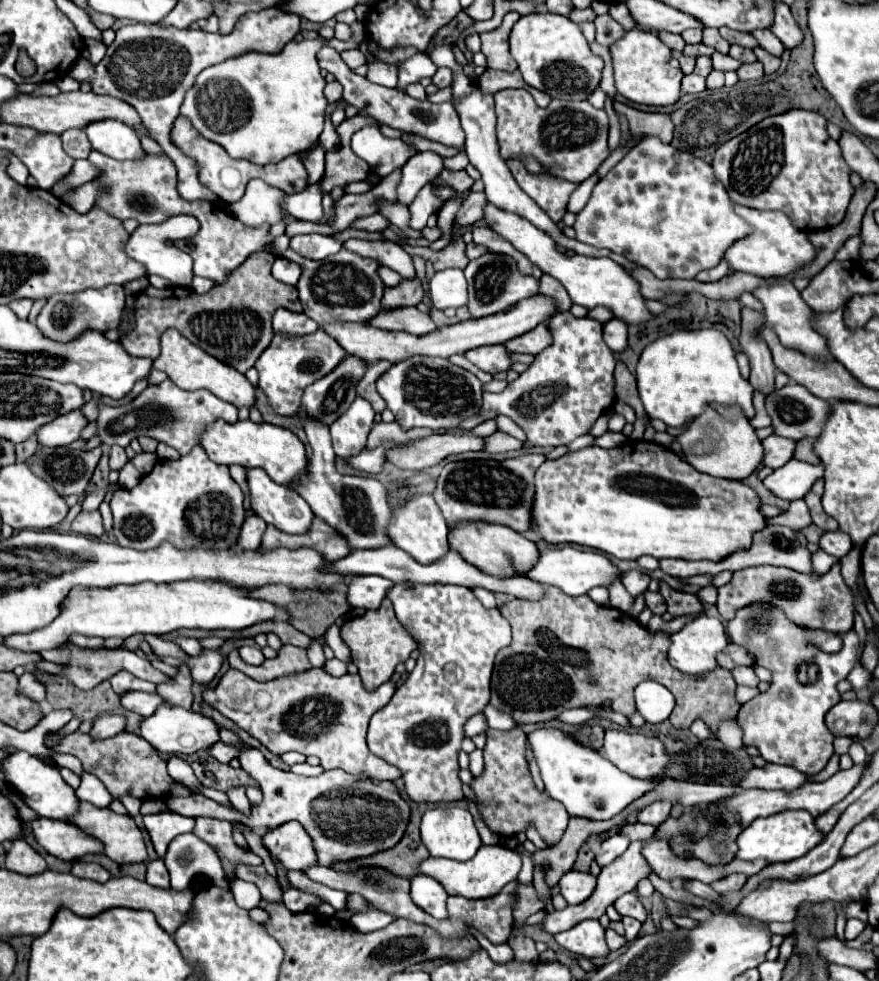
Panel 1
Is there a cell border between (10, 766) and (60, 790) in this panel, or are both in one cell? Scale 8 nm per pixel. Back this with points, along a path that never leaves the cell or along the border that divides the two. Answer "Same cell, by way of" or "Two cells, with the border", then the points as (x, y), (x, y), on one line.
Same cell, by way of (35, 782)

